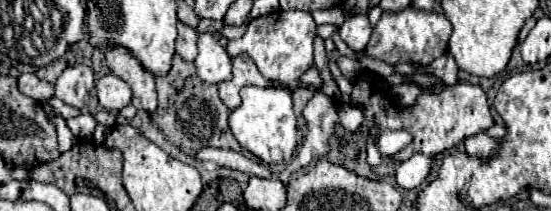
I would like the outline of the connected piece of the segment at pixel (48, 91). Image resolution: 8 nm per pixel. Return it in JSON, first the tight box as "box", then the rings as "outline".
{"box":[17,73,53,101],"outline":[[[21,73],[17,77],[17,87],[23,95],[33,97],[35,101],[47,101],[53,97],[53,85],[43,83],[41,79],[35,79],[33,73]]]}

